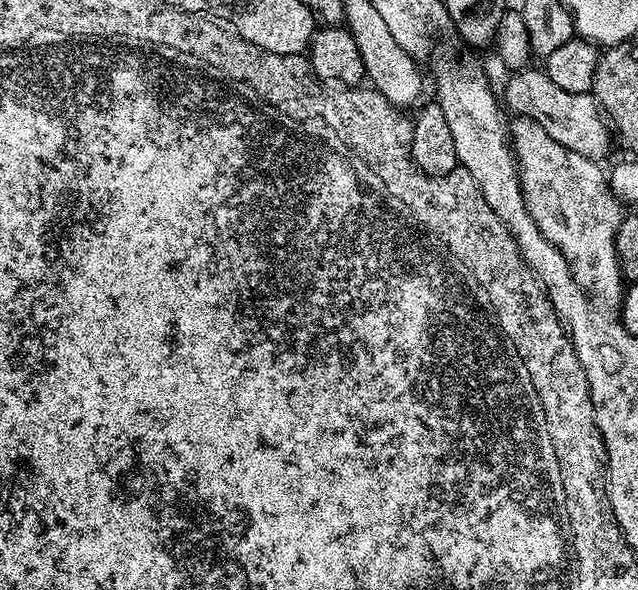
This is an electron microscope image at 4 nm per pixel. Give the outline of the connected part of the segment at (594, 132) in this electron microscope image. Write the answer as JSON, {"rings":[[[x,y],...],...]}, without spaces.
{"rings":[[[526,67],[510,76],[512,78],[508,81],[503,93],[505,99],[502,95],[504,106],[507,109],[509,107],[516,116],[527,117],[533,122],[539,123],[543,127],[543,131],[546,131],[547,135],[551,136],[551,139],[562,144],[563,147],[567,147],[568,150],[575,151],[579,155],[589,153],[589,158],[591,158],[591,153],[599,153],[603,158],[606,158],[609,153],[609,147],[607,146],[608,124],[603,120],[602,114],[599,112],[597,99],[590,92],[583,94],[569,93],[569,91],[565,91],[565,89],[555,85],[544,70],[538,69],[537,71],[533,68]]]}

